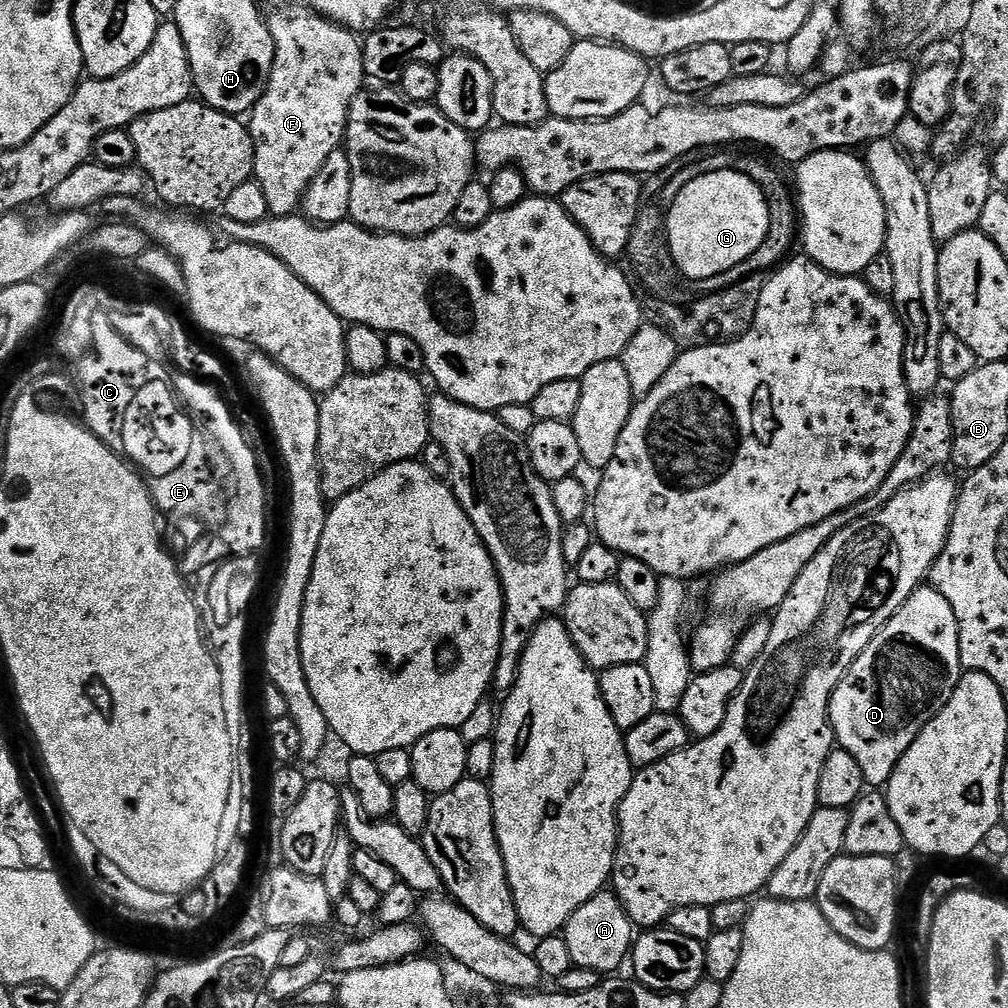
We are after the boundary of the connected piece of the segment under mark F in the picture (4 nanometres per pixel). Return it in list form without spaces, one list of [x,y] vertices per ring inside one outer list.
[[[299,11],[267,13],[268,29],[276,43],[274,66],[262,98],[252,107],[247,121],[254,142],[254,178],[266,194],[272,216],[291,216],[301,207],[310,182],[314,182],[326,158],[345,143],[348,111],[366,84],[361,37],[318,12]]]

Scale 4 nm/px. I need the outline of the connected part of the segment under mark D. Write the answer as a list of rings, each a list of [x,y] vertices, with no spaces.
[[[931,586],[916,588],[914,594],[910,594],[910,598],[907,602],[888,619],[886,626],[881,628],[880,633],[872,639],[870,646],[866,646],[866,650],[862,650],[862,654],[852,663],[850,670],[842,678],[842,682],[838,682],[838,686],[830,698],[828,716],[832,720],[835,743],[839,745],[839,747],[846,749],[854,758],[854,762],[858,762],[858,766],[862,766],[865,785],[871,786],[876,790],[883,789],[885,785],[887,785],[889,778],[894,774],[894,770],[902,758],[902,754],[906,754],[906,750],[910,750],[914,738],[918,738],[920,731],[939,714],[942,710],[942,706],[946,706],[946,702],[950,702],[950,698],[958,686],[961,675],[960,631],[958,630],[958,618],[954,618],[954,610],[950,610],[950,602],[946,602],[946,598],[942,598],[942,594],[938,594],[936,588]]]

